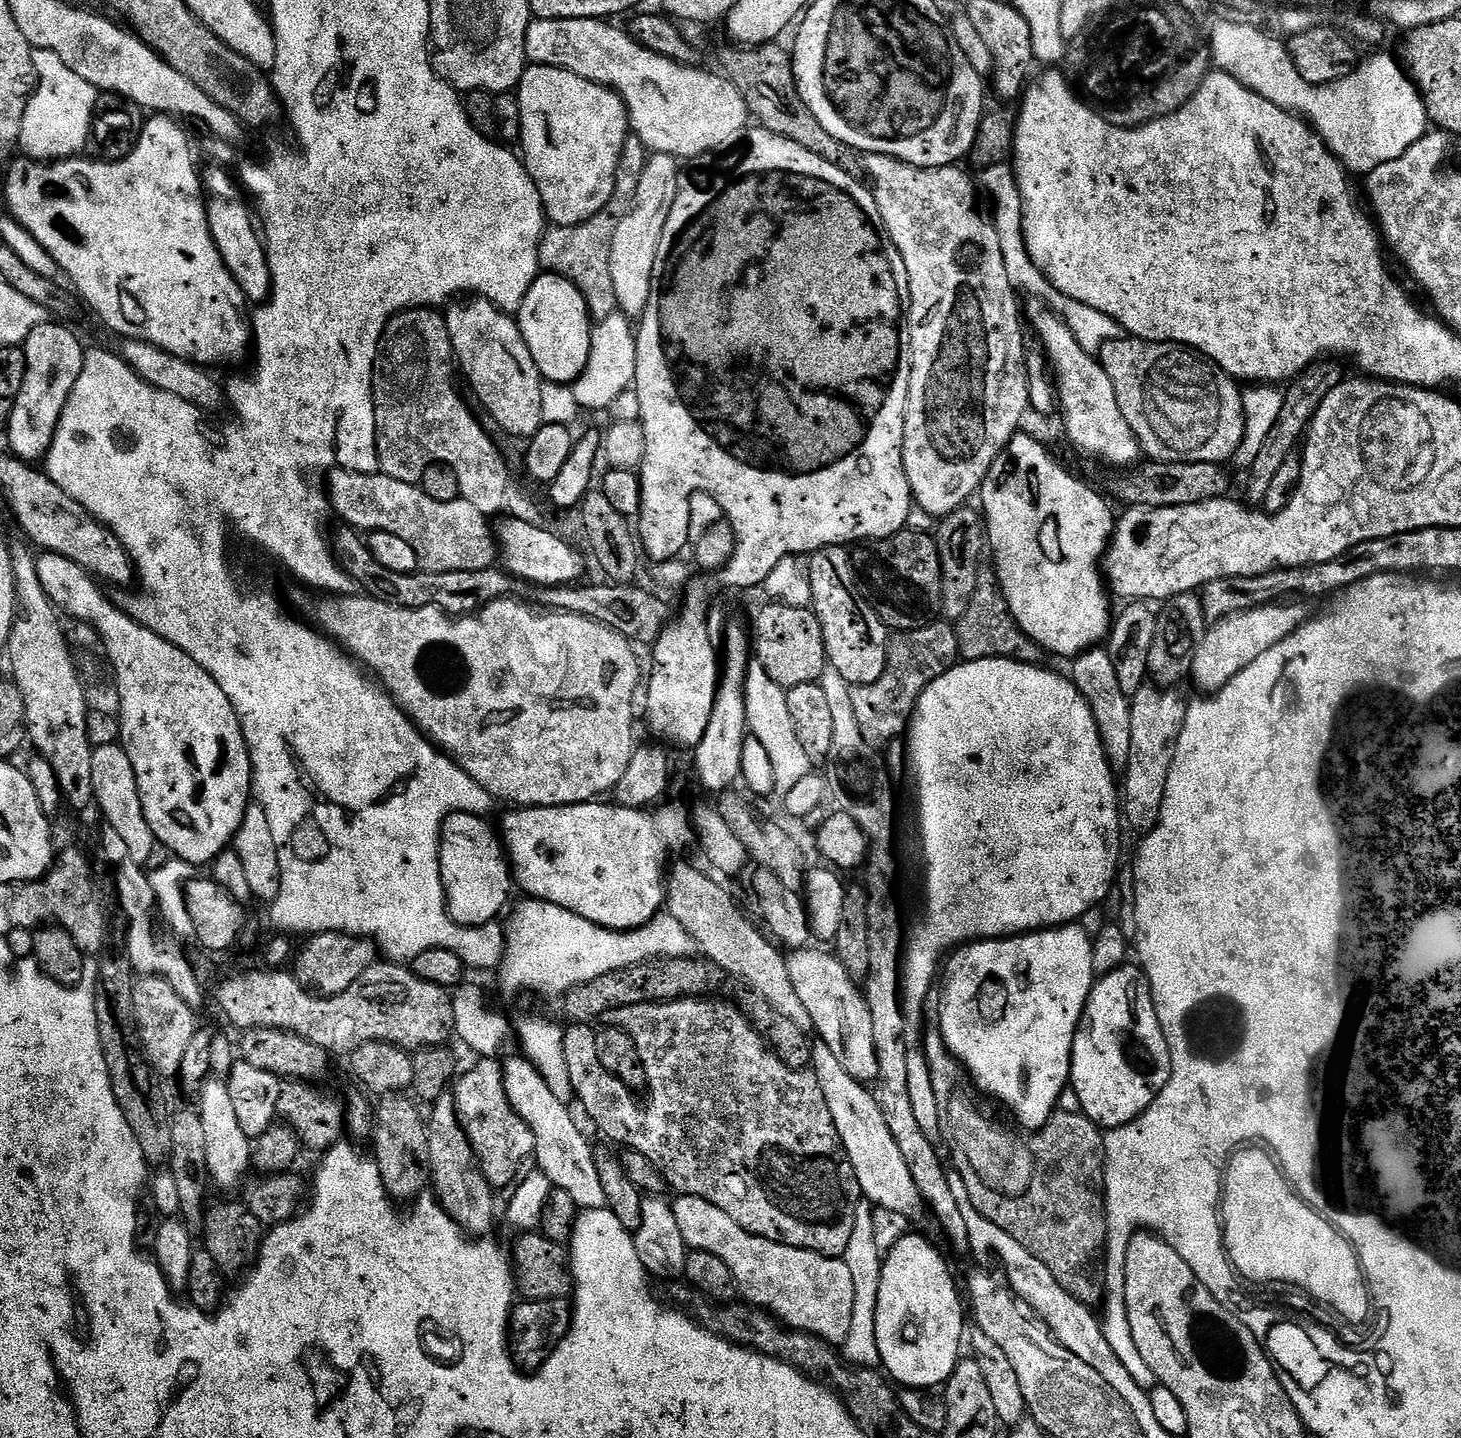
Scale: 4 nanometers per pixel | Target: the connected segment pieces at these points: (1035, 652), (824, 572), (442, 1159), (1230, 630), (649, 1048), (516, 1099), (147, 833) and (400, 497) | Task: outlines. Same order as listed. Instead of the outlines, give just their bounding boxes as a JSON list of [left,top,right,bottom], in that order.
[[955,571,1046,665],[810,546,890,686],[427,1094,496,1238],[1191,602,1310,694],[564,998,862,1257],[502,1054,608,1210],[92,743,157,866],[326,468,498,573]]

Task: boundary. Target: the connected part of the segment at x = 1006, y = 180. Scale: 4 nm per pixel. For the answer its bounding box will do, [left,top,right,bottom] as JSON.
[979,162,1127,354]

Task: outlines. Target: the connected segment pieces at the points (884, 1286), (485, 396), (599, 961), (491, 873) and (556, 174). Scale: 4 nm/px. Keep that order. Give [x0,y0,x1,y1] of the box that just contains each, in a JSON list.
[[876,1234,966,1390],[447,298,545,438],[498,898,698,998],[440,810,514,928],[518,64,630,226]]

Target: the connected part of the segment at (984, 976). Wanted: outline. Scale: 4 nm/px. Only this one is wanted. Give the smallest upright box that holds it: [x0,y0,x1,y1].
[940,923,1098,1130]

